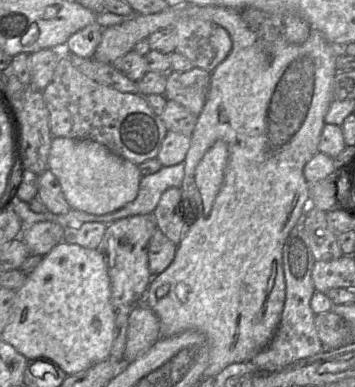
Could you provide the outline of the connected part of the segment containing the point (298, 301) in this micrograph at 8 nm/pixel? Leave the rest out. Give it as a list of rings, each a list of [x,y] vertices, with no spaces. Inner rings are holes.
[[[302,220],[293,227],[284,243],[282,261],[286,294],[281,320],[268,346],[249,361],[256,367],[268,371],[275,371],[324,349],[315,328],[315,314],[310,306],[311,298],[316,291],[312,281],[315,260],[302,227]]]

